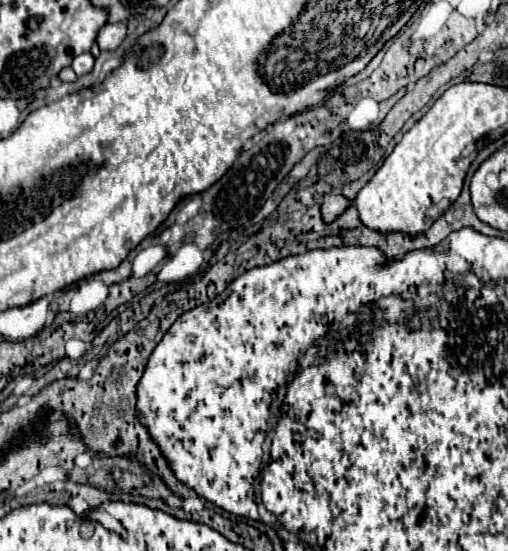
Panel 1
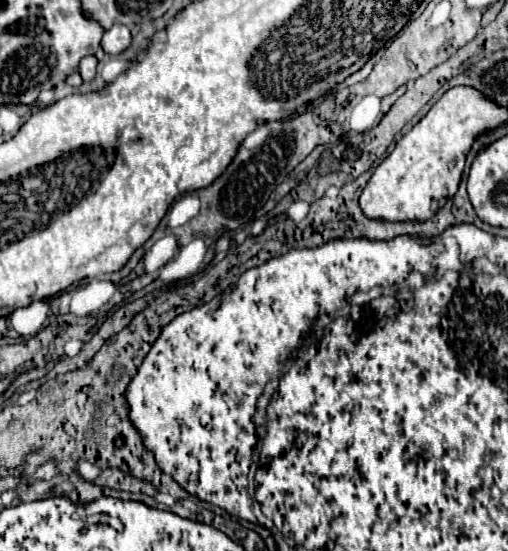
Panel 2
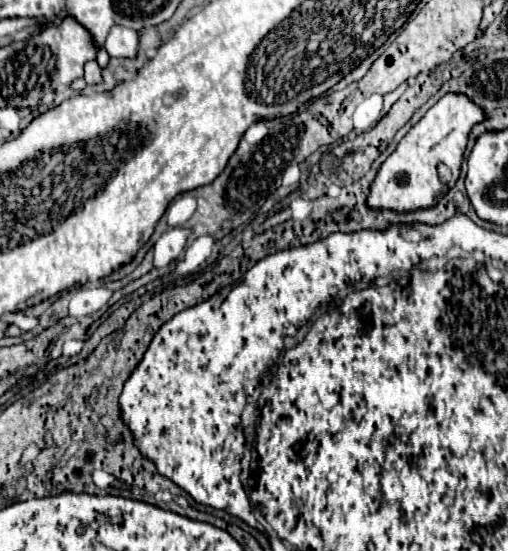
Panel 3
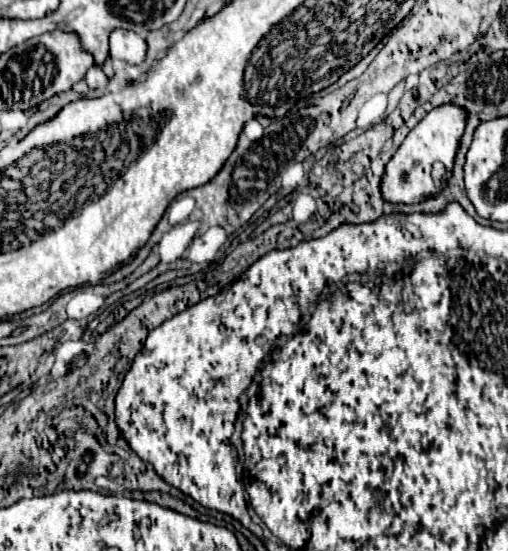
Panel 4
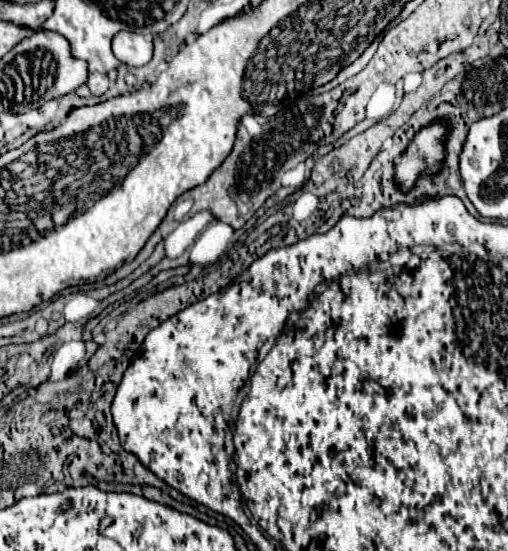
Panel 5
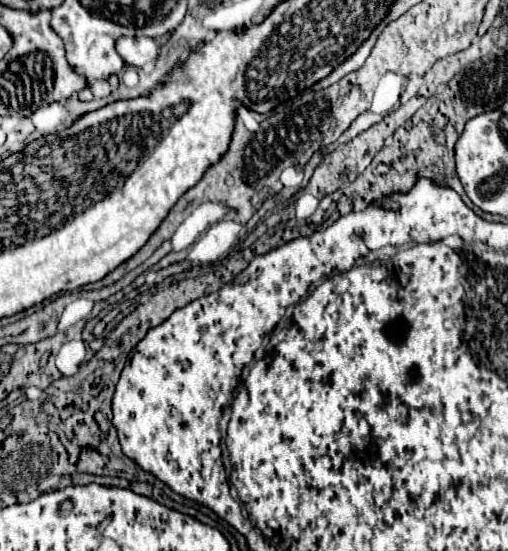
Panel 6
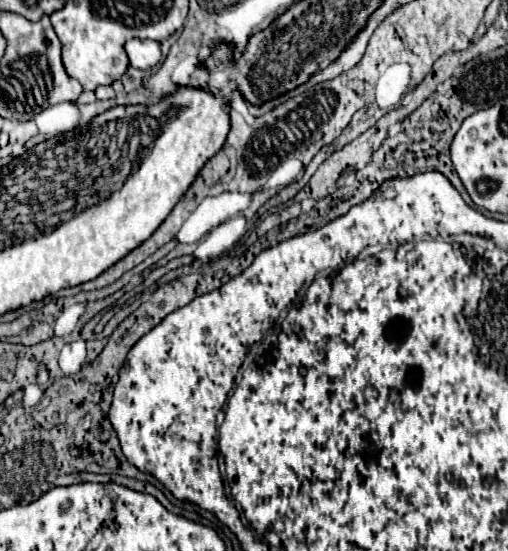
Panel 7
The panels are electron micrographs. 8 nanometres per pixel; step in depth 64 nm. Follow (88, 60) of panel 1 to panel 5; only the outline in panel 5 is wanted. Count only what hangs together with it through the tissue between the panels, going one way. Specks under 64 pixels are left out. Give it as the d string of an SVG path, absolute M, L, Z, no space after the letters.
M94 72L94 74L88 74L88 88L90 88L90 92L92 94L104 94L106 90L108 90L108 76L104 74L104 76L100 76L98 72Z

